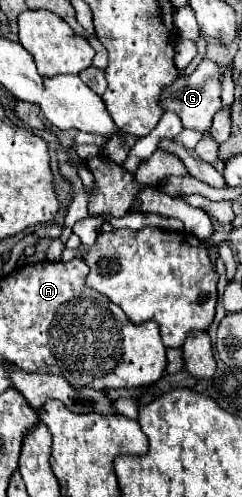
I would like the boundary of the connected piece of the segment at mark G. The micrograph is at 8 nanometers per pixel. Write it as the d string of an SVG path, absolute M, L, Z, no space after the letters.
M207 57L199 63L199 67L187 75L175 79L173 85L165 87L161 91L161 107L163 111L173 111L181 117L181 123L185 129L193 129L199 133L207 133L209 125L213 123L213 117L217 111L221 111L221 81L219 81L219 65L209 61Z

